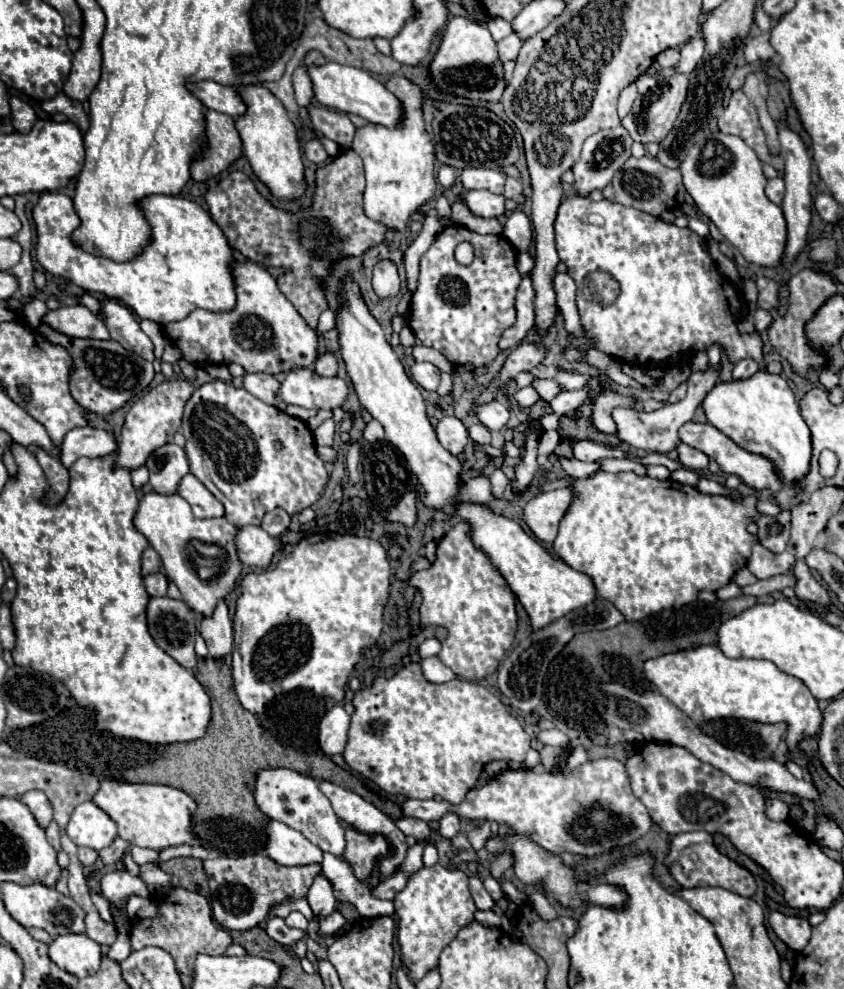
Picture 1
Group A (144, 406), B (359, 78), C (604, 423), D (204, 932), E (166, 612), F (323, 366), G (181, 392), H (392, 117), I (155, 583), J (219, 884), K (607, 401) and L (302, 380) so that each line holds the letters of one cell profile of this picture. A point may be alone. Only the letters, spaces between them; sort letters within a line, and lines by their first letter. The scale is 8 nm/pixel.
A G
B H
C K
D
E
F
I
J
L

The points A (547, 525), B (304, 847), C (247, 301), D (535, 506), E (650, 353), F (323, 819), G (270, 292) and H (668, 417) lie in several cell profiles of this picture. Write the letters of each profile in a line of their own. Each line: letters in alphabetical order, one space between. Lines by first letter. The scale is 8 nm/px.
A D
B
C G
E
F
H

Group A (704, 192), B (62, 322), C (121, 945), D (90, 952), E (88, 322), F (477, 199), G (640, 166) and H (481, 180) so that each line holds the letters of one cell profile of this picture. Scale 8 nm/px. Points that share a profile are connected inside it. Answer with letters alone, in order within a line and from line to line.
A
B E
C
D
F
G
H

